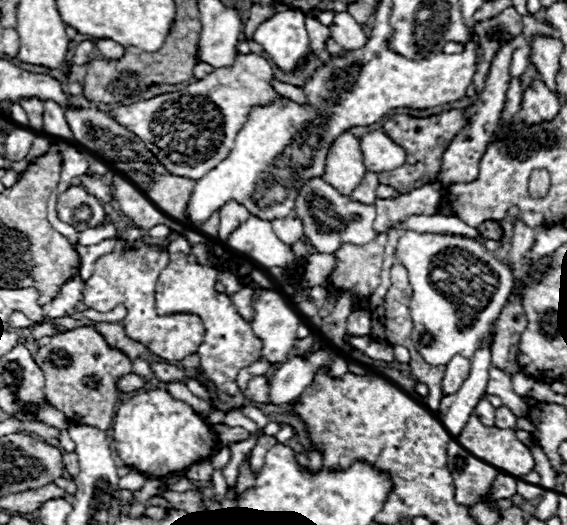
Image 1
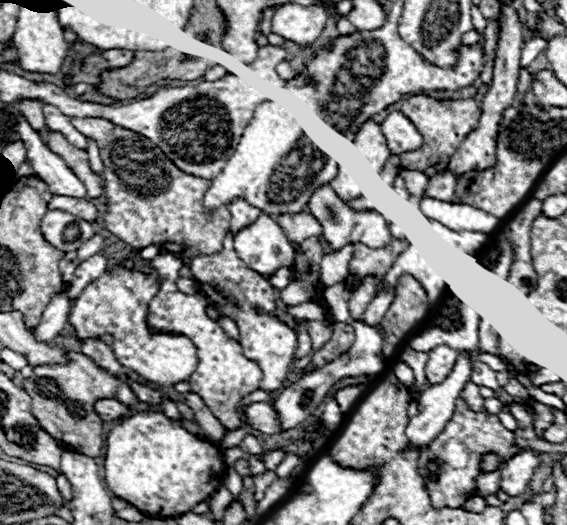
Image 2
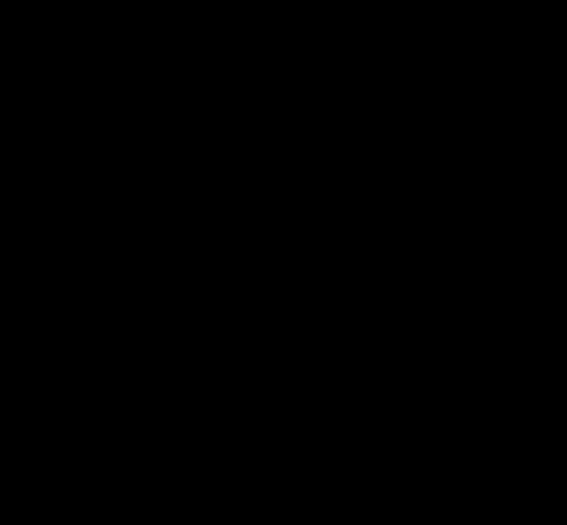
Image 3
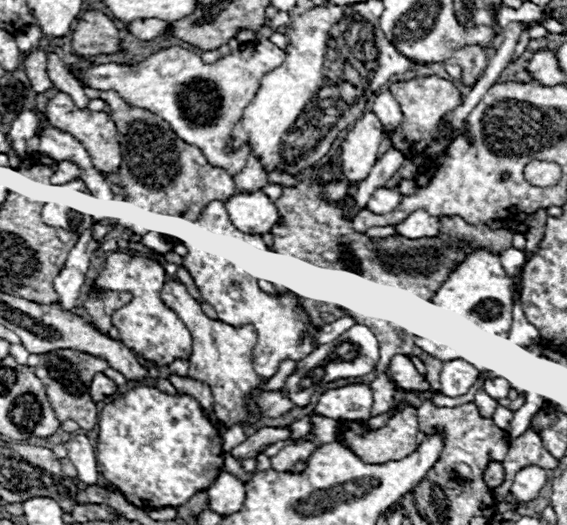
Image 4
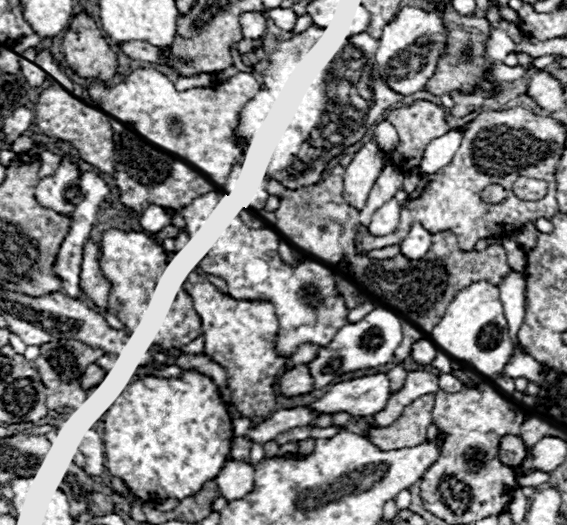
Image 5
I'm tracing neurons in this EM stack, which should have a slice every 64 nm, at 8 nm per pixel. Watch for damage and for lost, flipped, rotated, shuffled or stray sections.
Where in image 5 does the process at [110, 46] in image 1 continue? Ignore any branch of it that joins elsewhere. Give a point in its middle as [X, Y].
[136, 51]

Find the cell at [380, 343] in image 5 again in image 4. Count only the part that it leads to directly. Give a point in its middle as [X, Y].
[356, 354]

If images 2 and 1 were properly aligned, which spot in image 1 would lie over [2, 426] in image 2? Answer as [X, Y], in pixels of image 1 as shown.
[17, 397]

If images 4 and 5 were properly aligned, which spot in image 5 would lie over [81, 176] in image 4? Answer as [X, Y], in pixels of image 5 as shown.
[71, 171]

